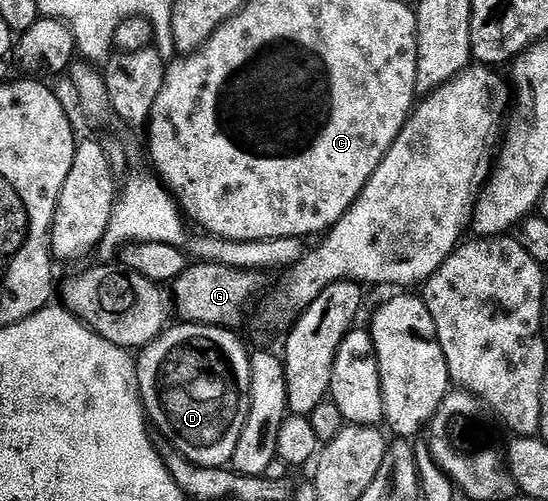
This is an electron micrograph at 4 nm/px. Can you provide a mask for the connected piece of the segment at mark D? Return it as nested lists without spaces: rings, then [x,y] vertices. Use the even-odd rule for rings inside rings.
[[[215,336],[183,340],[161,360],[155,374],[153,400],[143,405],[152,427],[156,431],[158,428],[164,439],[199,467],[226,467],[233,459],[235,446],[239,446],[243,388],[237,385],[233,360],[228,354],[227,346],[219,346],[219,338]]]

